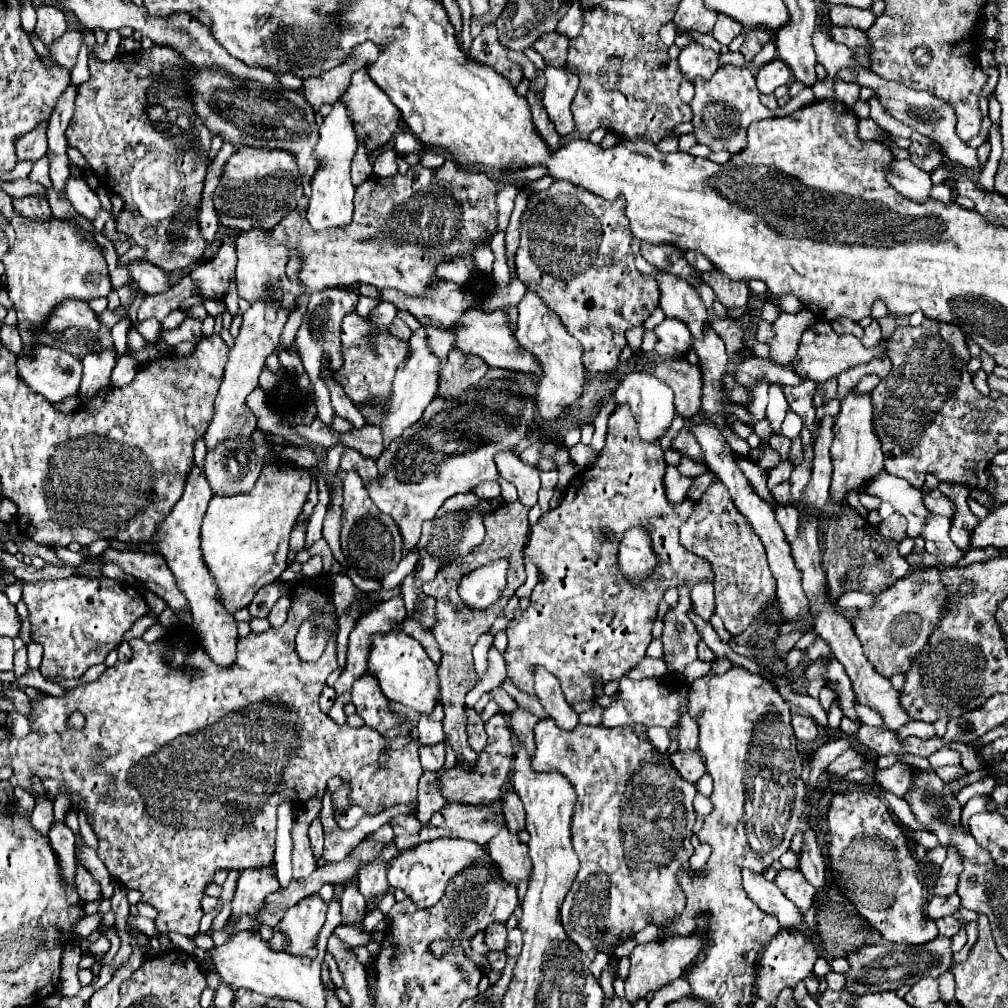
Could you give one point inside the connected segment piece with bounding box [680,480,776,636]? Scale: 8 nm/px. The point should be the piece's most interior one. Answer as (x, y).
(716, 531)

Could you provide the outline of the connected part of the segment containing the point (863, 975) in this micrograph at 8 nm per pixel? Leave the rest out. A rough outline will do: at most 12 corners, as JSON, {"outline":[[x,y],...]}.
{"outline":[[950,938],[846,956],[850,994],[898,990],[952,964]]}

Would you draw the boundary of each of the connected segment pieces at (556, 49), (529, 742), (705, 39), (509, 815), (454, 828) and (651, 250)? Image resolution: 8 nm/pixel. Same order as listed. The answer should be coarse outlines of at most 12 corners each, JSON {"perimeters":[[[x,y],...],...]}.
{"perimeters":[[[552,32],[532,46],[546,64],[564,66],[568,38]],[[518,708],[510,714],[510,730],[534,754],[538,718]],[[699,32],[689,34],[696,42],[704,47],[720,53],[721,45],[712,34]],[[514,790],[502,796],[506,826],[518,834],[524,828],[524,808]],[[448,804],[440,826],[422,824],[420,834],[396,838],[402,852],[444,836],[486,846],[500,824],[486,818],[492,808]],[[642,242],[640,254],[658,268],[668,264],[670,246]]]}

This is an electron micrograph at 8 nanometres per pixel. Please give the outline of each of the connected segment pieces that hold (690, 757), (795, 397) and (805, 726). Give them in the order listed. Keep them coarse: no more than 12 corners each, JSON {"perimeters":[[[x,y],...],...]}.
{"perimeters":[[[698,750],[672,754],[672,766],[694,784],[706,774]],[[816,382],[782,386],[790,408],[812,428]],[[794,714],[792,728],[802,742],[814,740],[818,724]]]}

